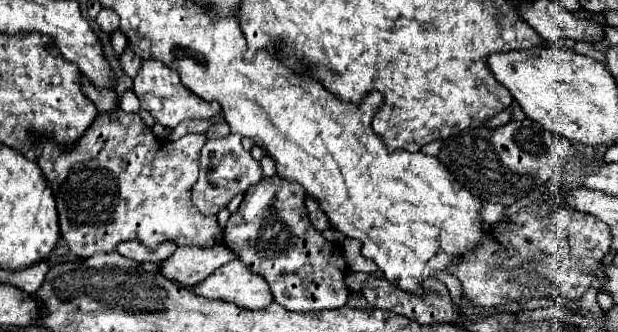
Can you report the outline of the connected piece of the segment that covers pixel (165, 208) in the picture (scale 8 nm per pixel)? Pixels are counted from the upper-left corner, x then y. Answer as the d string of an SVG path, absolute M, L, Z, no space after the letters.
M116 110L96 116L96 120L74 150L64 152L46 142L40 146L40 158L36 158L32 150L26 154L26 158L36 160L42 166L42 172L46 174L50 184L58 188L58 196L54 198L58 204L62 240L68 244L72 254L88 258L94 252L114 252L116 246L126 240L138 240L148 248L156 248L156 244L164 240L172 240L180 246L214 246L216 240L222 238L216 216L200 216L198 208L190 200L192 186L198 180L200 148L204 144L204 134L186 134L176 142L158 140L138 114L126 114L122 110Z

